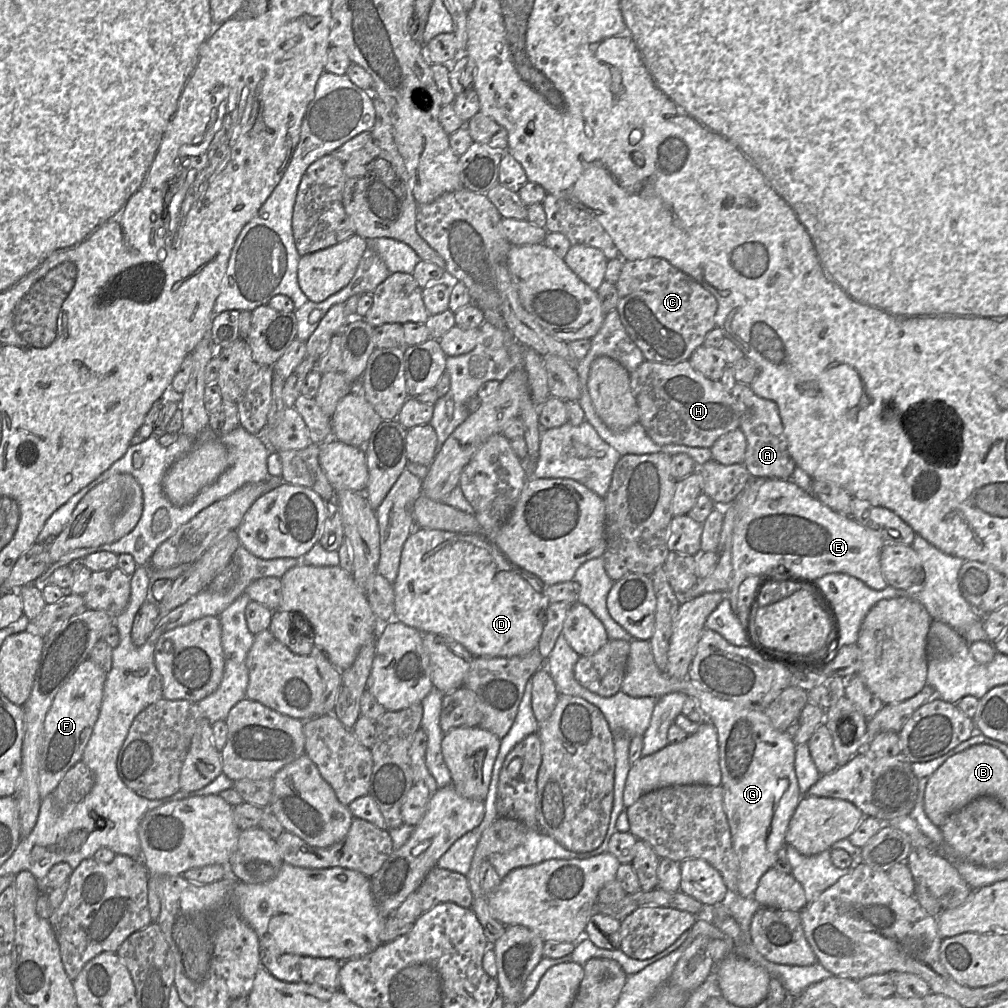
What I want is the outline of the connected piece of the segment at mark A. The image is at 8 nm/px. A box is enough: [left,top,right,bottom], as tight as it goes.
[731,382,796,479]

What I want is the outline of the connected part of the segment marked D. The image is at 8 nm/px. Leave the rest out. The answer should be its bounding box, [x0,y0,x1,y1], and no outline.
[393,528,549,657]

